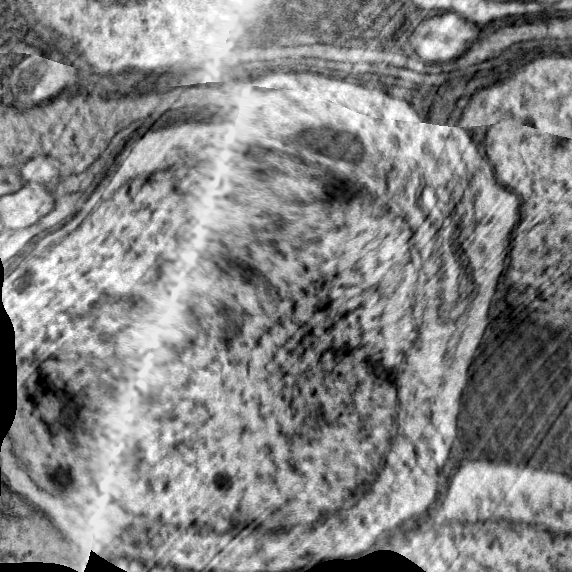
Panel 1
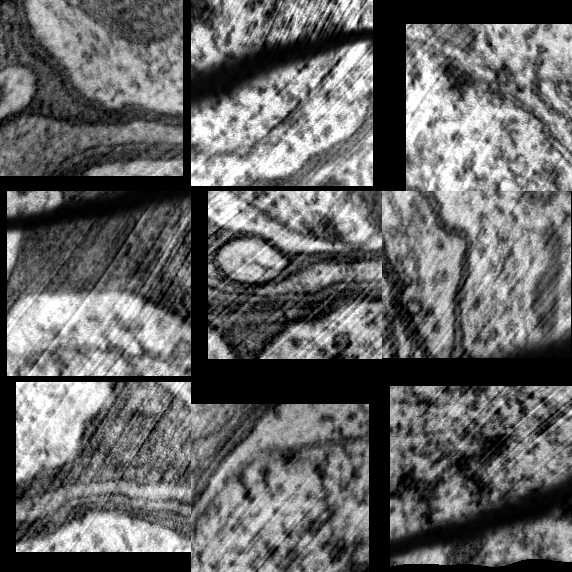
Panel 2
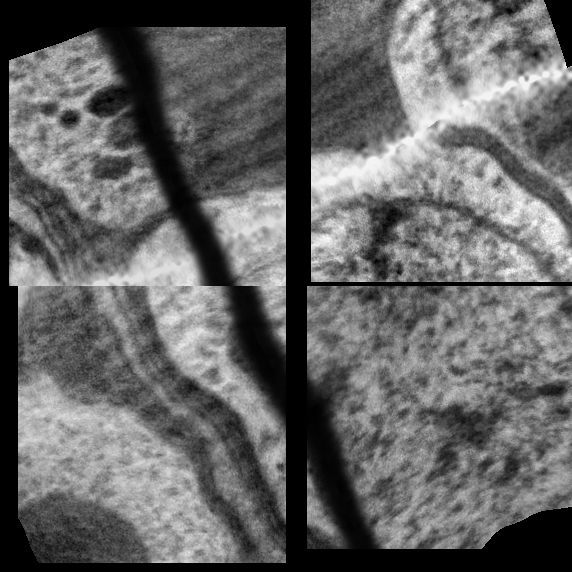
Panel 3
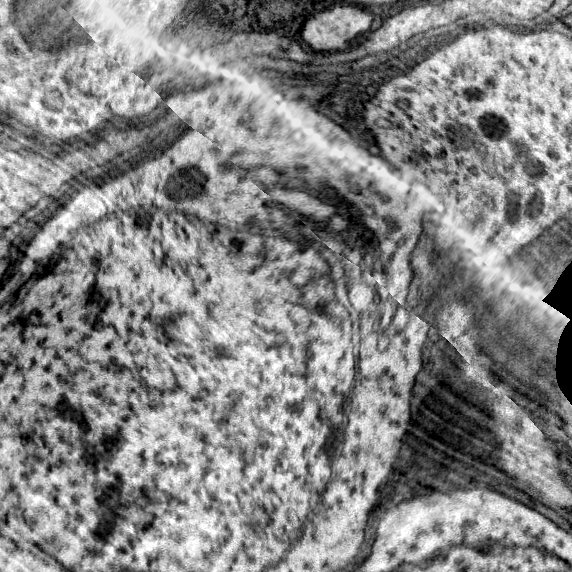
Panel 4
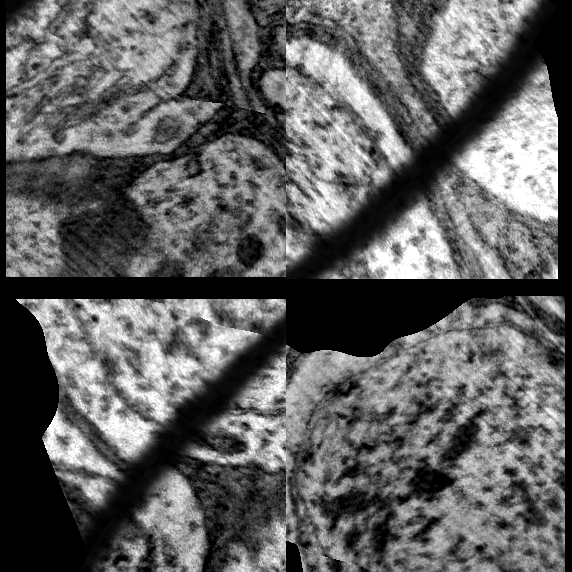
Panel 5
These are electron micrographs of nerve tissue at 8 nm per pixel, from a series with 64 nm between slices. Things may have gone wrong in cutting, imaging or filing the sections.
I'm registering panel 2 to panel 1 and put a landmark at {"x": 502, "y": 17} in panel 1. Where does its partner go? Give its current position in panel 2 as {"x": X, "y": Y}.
{"x": 308, "y": 253}

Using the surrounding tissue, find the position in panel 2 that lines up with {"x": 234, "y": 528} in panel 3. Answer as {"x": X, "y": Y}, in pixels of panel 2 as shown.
{"x": 108, "y": 117}

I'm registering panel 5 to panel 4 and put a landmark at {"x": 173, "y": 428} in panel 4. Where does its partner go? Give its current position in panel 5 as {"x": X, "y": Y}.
{"x": 485, "y": 525}

